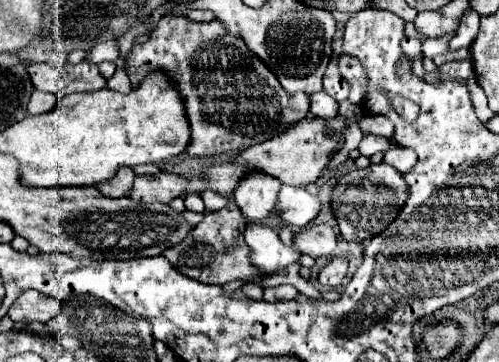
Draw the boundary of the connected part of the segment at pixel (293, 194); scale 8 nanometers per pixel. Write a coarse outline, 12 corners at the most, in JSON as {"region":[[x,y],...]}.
{"region":[[283,184],[275,212],[303,228],[317,216],[319,198]]}

